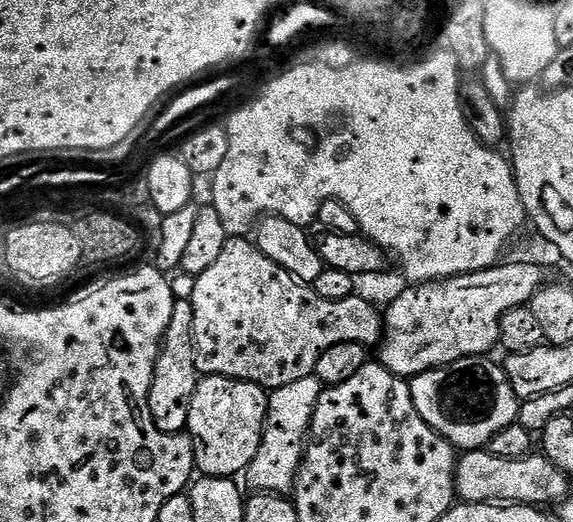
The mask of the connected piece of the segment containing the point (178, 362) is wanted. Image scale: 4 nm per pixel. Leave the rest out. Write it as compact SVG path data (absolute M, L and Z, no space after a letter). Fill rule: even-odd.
M177 300L170 327L164 333L160 357L154 367L148 402L150 415L160 433L184 433L188 428L190 403L194 399L198 370L196 368L196 344L194 343L194 311L191 301Z

